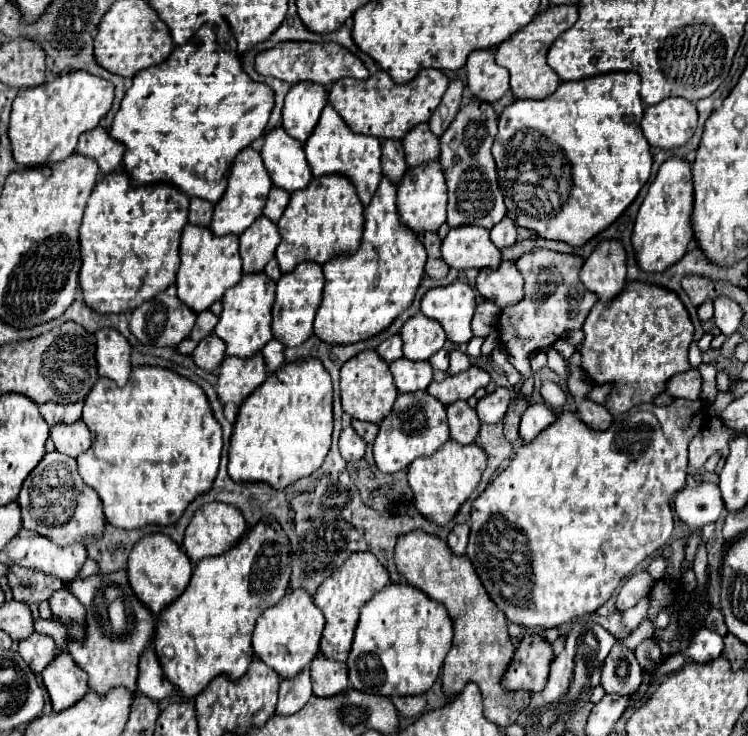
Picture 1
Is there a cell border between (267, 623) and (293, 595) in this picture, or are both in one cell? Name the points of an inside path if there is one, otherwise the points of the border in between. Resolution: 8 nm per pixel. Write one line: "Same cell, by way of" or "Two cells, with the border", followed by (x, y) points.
Same cell, by way of (283, 614)

